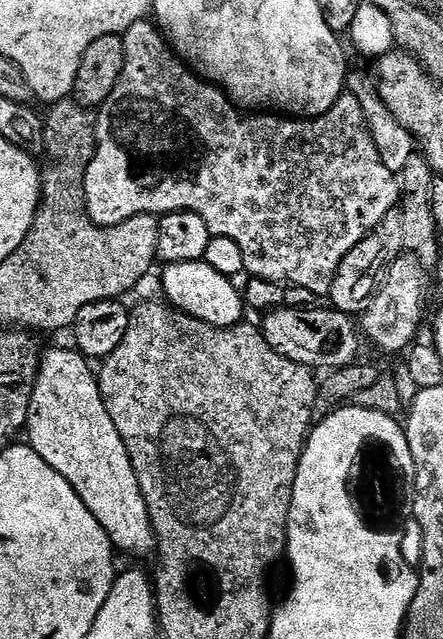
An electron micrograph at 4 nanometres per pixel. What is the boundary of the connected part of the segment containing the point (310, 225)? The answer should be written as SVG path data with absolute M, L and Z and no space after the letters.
M145 19L134 23L122 36L126 51L126 67L122 67L122 79L118 79L118 87L110 91L110 99L106 99L106 103L98 110L96 151L91 154L92 162L84 180L84 198L90 220L96 225L120 225L139 213L163 215L190 211L194 215L202 215L213 237L234 239L234 243L242 247L245 274L261 277L263 281L303 289L308 295L317 293L322 299L327 298L342 259L346 259L346 255L350 255L350 251L354 251L354 247L362 243L362 239L366 239L366 235L374 231L374 227L378 227L378 223L382 223L382 219L386 219L386 215L401 204L397 174L387 170L386 165L382 163L378 147L375 146L368 130L367 119L363 117L362 105L356 96L345 91L338 99L338 103L334 103L334 107L326 111L326 115L311 119L289 119L284 115L245 115L228 100L223 89L209 85L203 77L197 77L176 56L175 49L165 41L163 33L151 20Z

